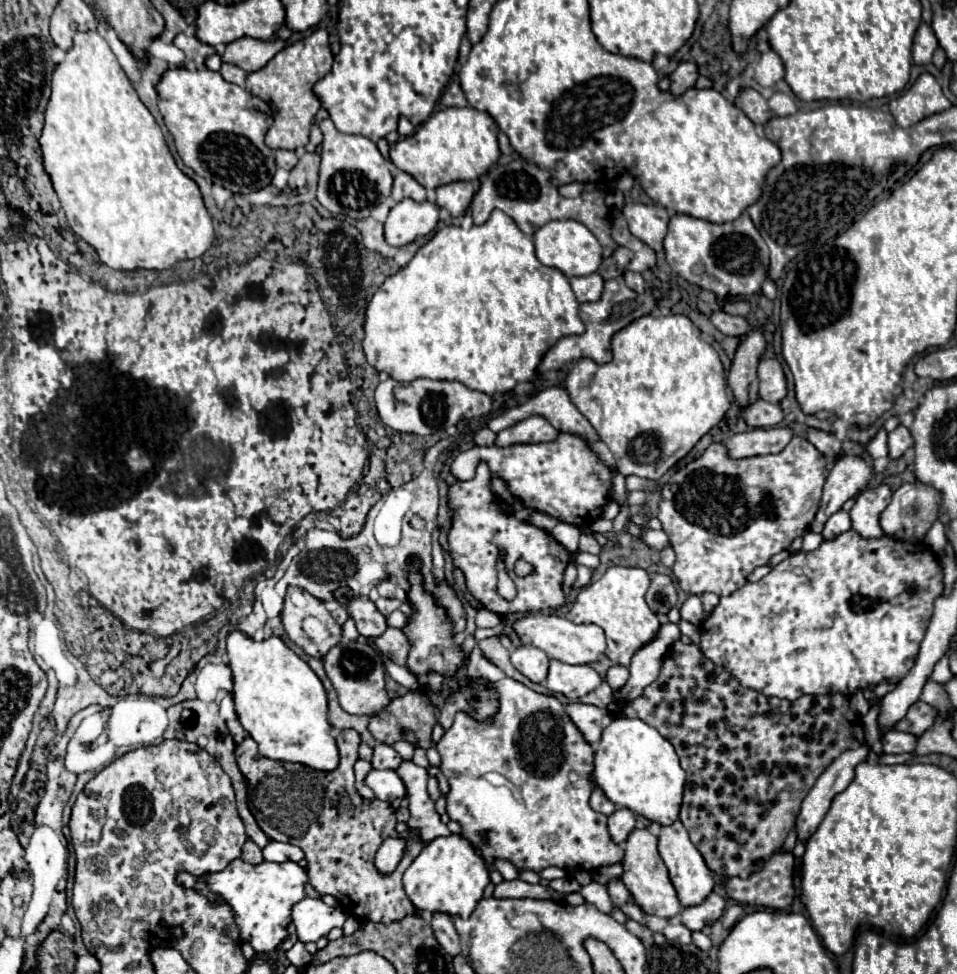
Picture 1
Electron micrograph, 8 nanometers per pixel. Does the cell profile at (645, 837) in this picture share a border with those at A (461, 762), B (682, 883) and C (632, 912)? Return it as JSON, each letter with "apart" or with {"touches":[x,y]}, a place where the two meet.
{"A":{"touches":[624,854]},"B":{"touches":[668,874]},"C":{"touches":[640,907]}}

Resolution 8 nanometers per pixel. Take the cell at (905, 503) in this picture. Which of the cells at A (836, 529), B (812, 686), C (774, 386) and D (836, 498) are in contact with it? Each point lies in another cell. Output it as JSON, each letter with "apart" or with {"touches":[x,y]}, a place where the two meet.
{"A":"apart","B":{"touches":[902,539]},"C":"apart","D":"apart"}

